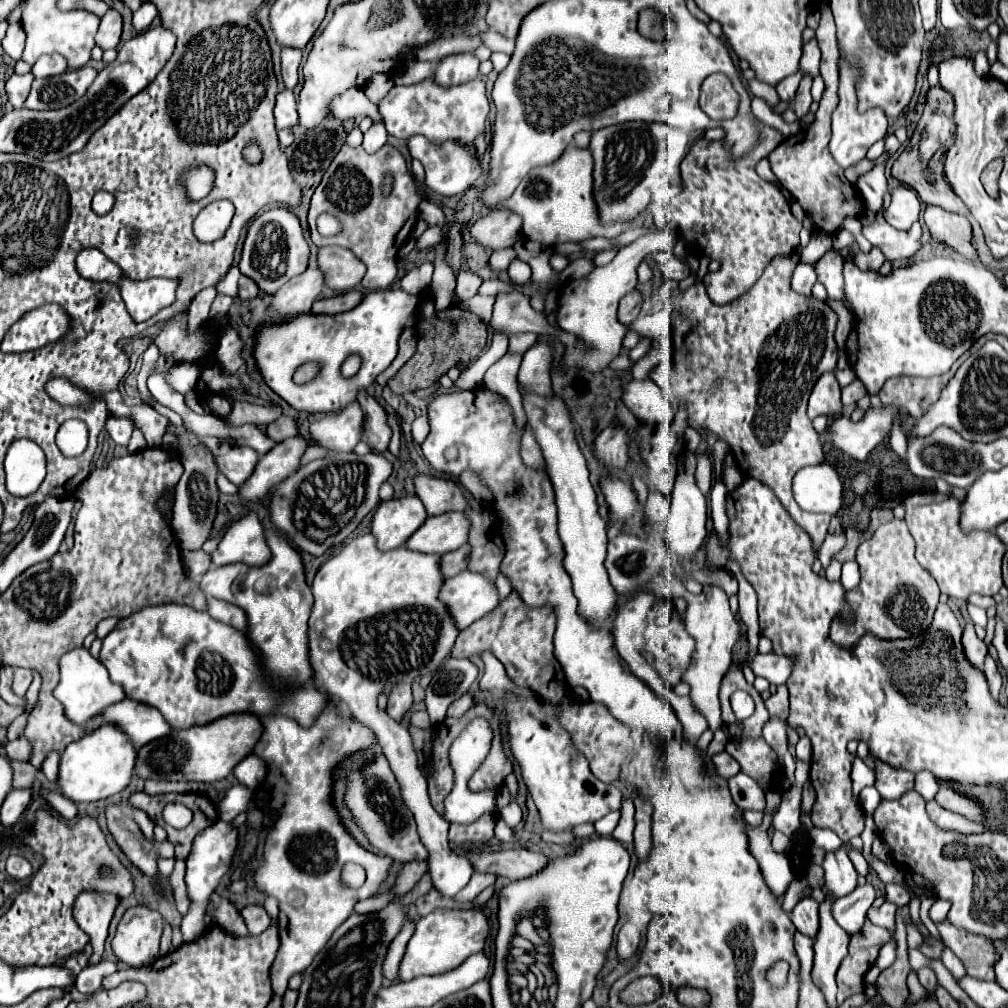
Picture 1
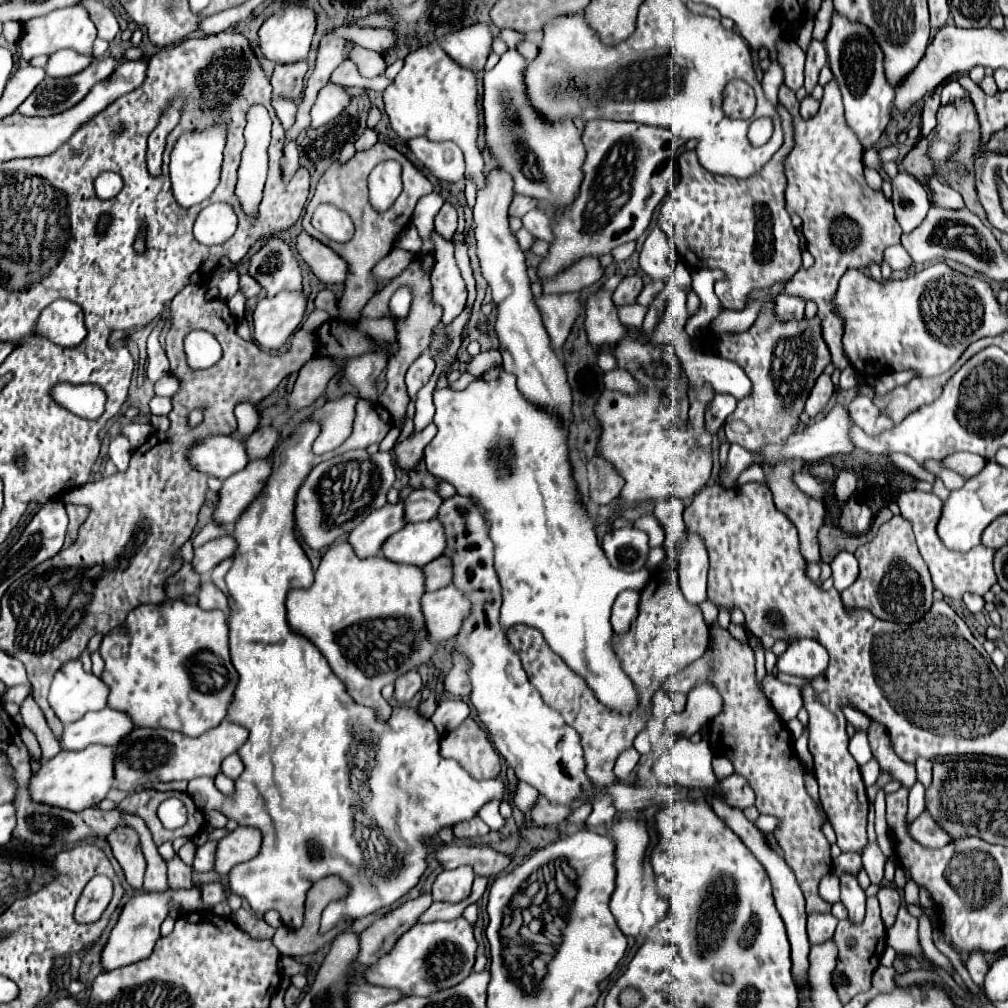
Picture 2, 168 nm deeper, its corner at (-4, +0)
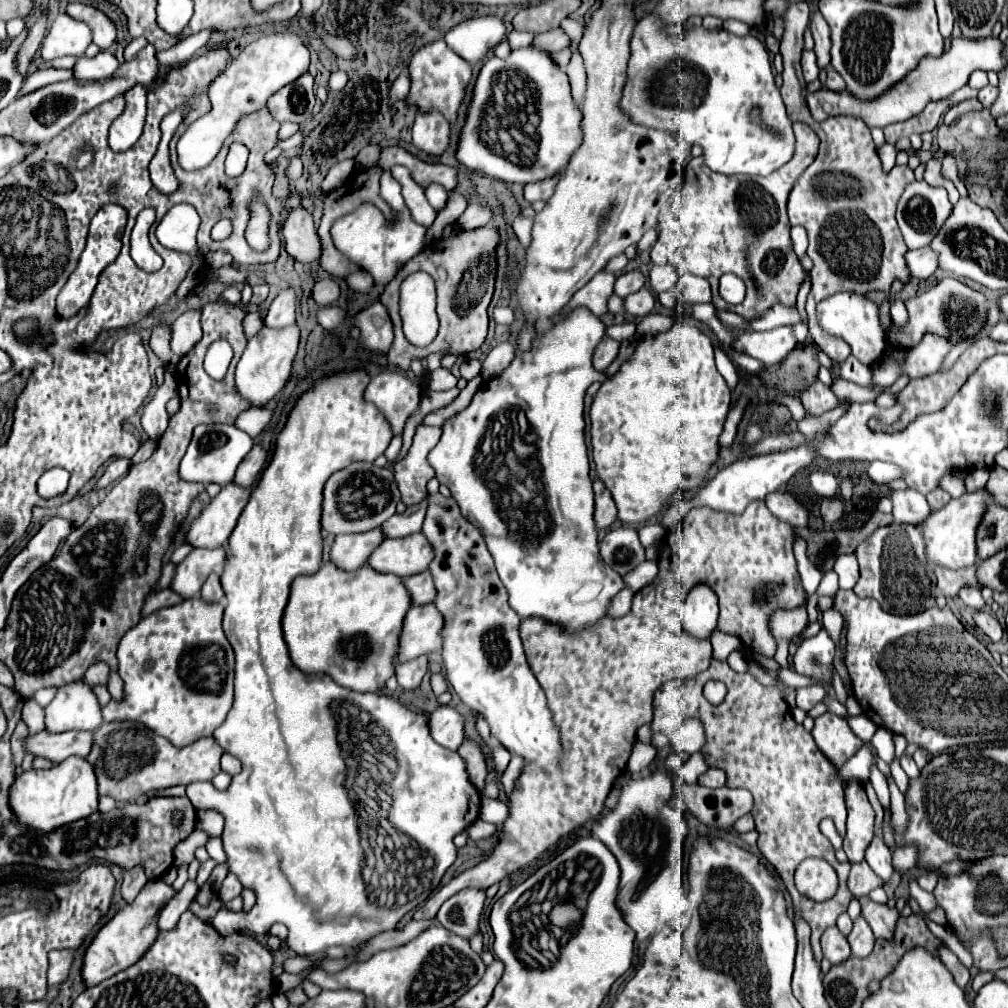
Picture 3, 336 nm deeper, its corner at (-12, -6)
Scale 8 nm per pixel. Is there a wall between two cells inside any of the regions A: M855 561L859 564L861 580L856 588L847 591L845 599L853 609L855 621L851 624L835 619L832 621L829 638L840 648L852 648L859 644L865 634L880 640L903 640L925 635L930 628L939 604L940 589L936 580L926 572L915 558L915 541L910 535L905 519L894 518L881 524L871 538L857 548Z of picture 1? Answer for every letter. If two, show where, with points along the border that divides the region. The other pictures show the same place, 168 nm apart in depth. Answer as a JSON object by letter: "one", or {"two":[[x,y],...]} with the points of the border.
{"A":"one"}

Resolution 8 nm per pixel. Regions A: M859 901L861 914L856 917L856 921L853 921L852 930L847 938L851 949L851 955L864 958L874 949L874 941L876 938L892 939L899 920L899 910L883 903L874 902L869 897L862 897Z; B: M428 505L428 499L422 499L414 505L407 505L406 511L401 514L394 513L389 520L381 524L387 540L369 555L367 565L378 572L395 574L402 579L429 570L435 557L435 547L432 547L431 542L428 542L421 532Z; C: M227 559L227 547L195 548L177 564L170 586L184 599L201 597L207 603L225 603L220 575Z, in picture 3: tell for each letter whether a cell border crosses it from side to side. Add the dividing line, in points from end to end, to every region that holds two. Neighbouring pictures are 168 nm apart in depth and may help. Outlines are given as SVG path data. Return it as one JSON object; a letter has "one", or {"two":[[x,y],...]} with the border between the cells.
{"A":{"two":[[861,913],[868,925],[876,937]]},"B":{"two":[[420,531],[401,537],[387,538]]},"C":{"two":[[219,575],[216,572],[212,572],[207,576],[198,592],[200,595]]}}

